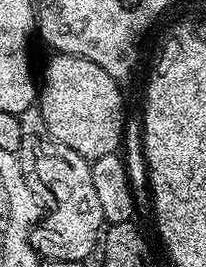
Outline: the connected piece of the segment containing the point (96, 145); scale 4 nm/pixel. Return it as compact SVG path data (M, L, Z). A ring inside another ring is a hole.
M65 52L49 57L48 65L44 68L44 81L41 79L38 84L38 107L46 121L46 130L50 130L50 134L54 134L54 138L62 142L62 146L70 146L74 154L82 154L82 158L89 162L116 152L120 139L124 136L124 96L120 93L121 81L110 78L110 74L102 70L102 66L87 58L78 58Z

